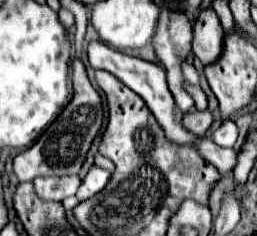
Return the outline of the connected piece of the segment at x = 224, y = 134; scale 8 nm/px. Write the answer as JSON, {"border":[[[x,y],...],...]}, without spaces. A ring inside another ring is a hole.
{"border":[[[227,120],[227,122],[221,124],[219,130],[215,130],[215,134],[213,134],[213,142],[219,144],[219,146],[225,146],[225,148],[233,148],[237,136],[239,136],[239,128],[237,128],[237,124],[235,124],[233,120]]]}

